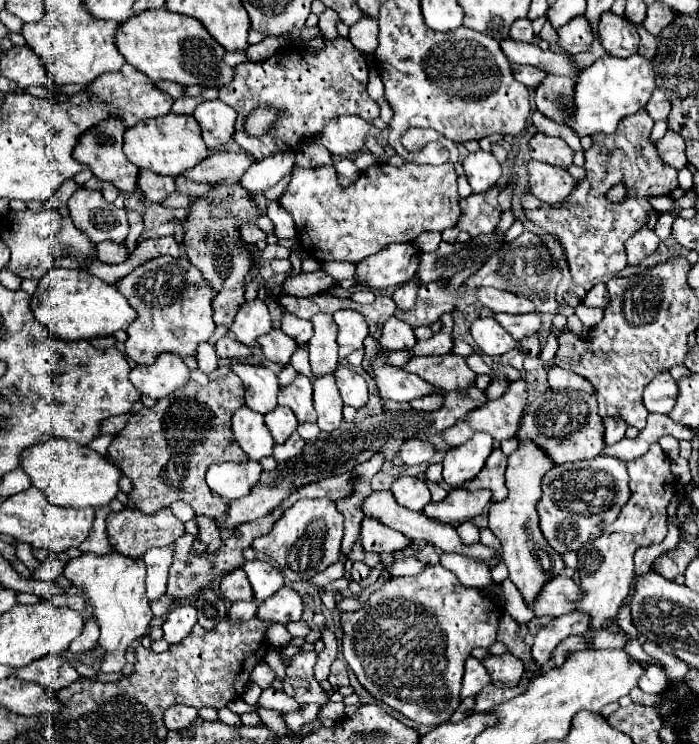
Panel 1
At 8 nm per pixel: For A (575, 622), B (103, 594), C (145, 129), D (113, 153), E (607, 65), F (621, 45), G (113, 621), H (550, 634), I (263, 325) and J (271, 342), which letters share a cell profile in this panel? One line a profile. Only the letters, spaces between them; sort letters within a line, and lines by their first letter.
A H
B G
C
D
E
F
I
J

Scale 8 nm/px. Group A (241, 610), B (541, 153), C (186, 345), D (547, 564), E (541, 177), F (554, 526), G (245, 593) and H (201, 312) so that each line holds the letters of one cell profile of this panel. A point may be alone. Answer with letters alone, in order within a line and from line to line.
A
B
C H
D
E
F
G

